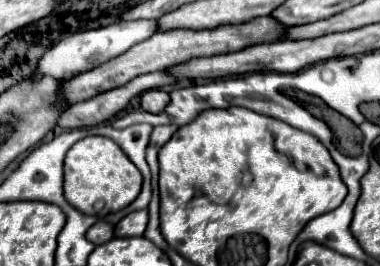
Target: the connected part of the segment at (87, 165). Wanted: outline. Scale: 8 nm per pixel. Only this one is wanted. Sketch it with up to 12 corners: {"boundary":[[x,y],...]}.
{"boundary":[[108,137],[64,159],[64,195],[86,215],[128,207],[142,173]]}

